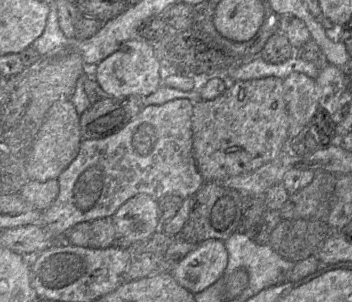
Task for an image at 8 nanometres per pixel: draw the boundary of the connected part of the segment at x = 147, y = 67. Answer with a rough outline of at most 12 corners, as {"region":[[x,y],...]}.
{"region":[[134,38],[92,68],[109,97],[161,86],[154,47]]}

